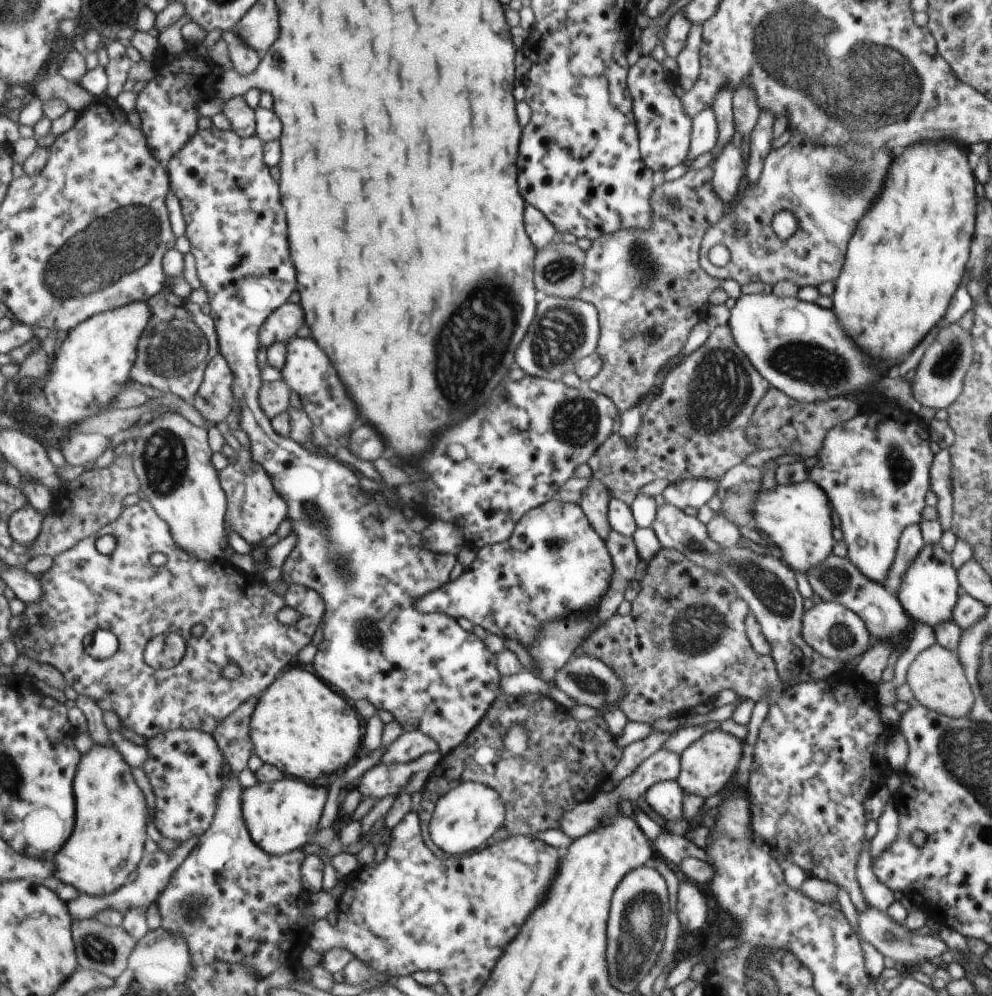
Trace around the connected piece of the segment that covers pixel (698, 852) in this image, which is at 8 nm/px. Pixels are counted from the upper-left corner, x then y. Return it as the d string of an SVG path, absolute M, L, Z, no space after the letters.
M662 830L661 834L653 840L655 853L665 858L666 864L679 865L685 858L692 857L699 861L709 863L710 859L703 849L696 848L688 842L685 836L678 836Z

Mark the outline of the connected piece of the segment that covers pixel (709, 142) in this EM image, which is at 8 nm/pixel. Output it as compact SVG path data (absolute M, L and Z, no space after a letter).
M708 107L694 117L689 156L685 159L683 166L688 168L691 161L698 155L710 153L714 148L716 137L715 116L711 108Z

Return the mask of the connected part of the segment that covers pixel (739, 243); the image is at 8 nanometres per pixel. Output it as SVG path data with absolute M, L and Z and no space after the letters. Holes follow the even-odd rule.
M793 135L783 146L771 149L762 163L759 179L751 187L745 186L741 198L728 208L728 214L706 231L698 251L698 264L712 278L735 280L737 284L765 283L775 285L780 281L793 282L798 288L817 287L823 282L834 283L845 264L846 246L849 244L858 220L871 205L873 198L879 198L883 182L887 178L889 156L887 150L863 150L863 146L847 146L845 150L813 144L804 135ZM780 211L791 212L797 220L797 229L786 240L780 240L771 229L772 219ZM739 224L745 226L743 236L735 234ZM715 245L723 245L729 251L729 262L723 268L714 267L707 258L708 250Z

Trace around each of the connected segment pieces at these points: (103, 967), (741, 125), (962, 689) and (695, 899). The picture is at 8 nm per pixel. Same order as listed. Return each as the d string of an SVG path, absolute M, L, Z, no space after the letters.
M84 919L74 922L74 940L80 967L95 970L117 980L126 972L130 957L138 942L123 926L106 926L96 919Z
M740 87L733 92L734 130L741 136L749 135L758 120L754 93L748 87Z
M936 643L913 658L906 671L905 684L911 690L914 702L953 720L967 717L973 707L973 694L958 657L955 652L947 651L945 647Z
M690 881L679 882L677 888L677 919L684 934L701 928L707 917L705 897Z

